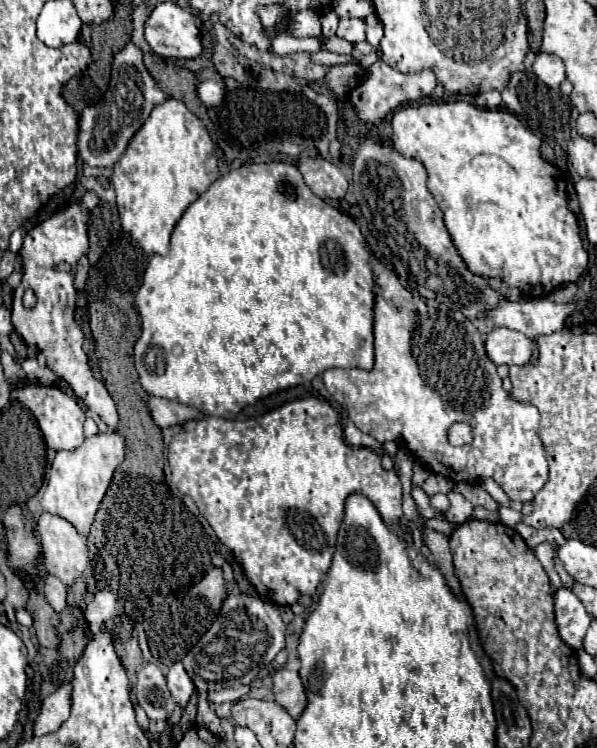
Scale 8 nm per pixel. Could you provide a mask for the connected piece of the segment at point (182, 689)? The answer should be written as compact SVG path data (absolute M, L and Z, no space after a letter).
M175 662L169 668L169 672L167 672L167 686L171 690L173 700L181 708L185 708L187 702L189 702L189 698L191 698L191 694L193 694L193 690L195 690L195 686L193 686L191 678L187 676L187 672L185 672L185 668L183 668L181 662Z

